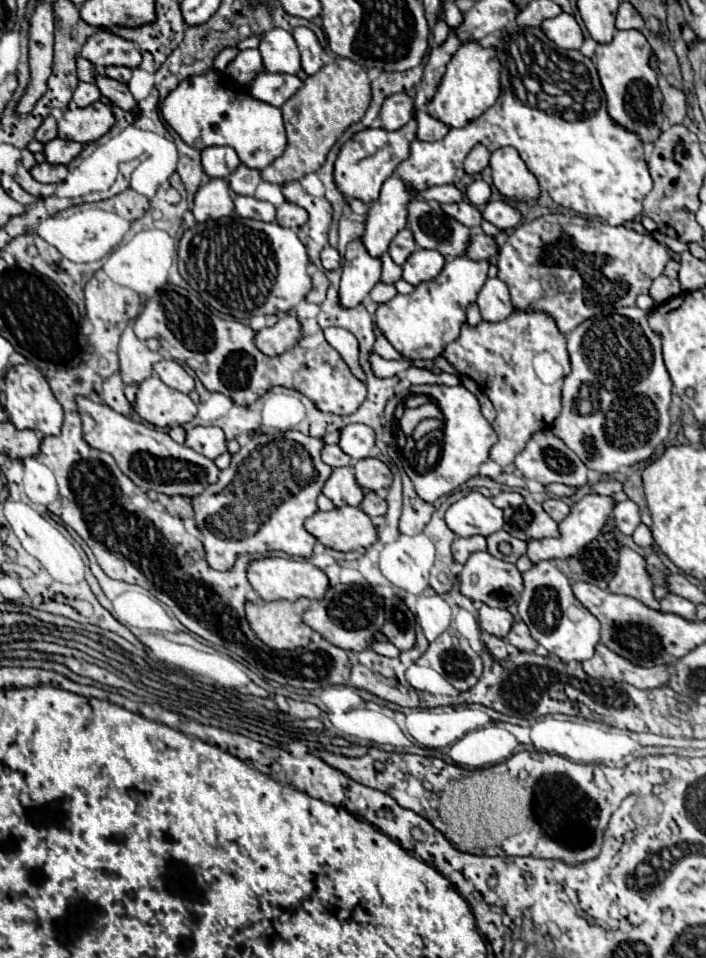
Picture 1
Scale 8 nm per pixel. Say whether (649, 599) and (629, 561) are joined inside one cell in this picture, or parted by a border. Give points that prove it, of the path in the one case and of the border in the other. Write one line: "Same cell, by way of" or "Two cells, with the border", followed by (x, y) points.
Same cell, by way of (640, 580)

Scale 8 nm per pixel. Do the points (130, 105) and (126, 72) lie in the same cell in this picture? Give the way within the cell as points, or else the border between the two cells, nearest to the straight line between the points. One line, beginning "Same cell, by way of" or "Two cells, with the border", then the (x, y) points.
Two cells, with the border (105, 74), (108, 75), (108, 77), (111, 77), (112, 79), (116, 79), (118, 83), (126, 84)

